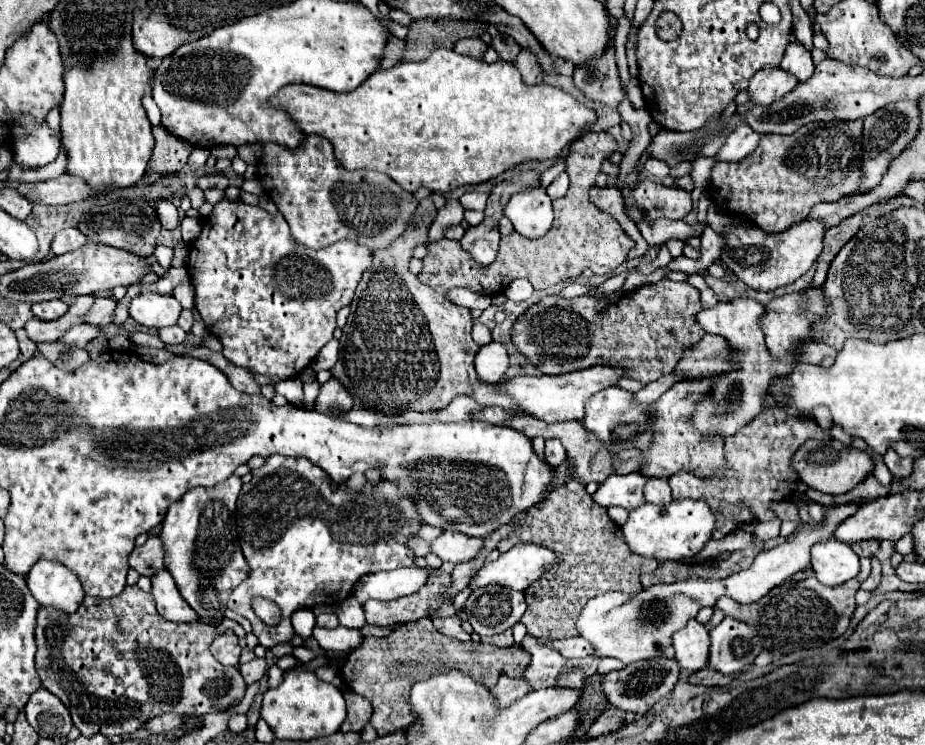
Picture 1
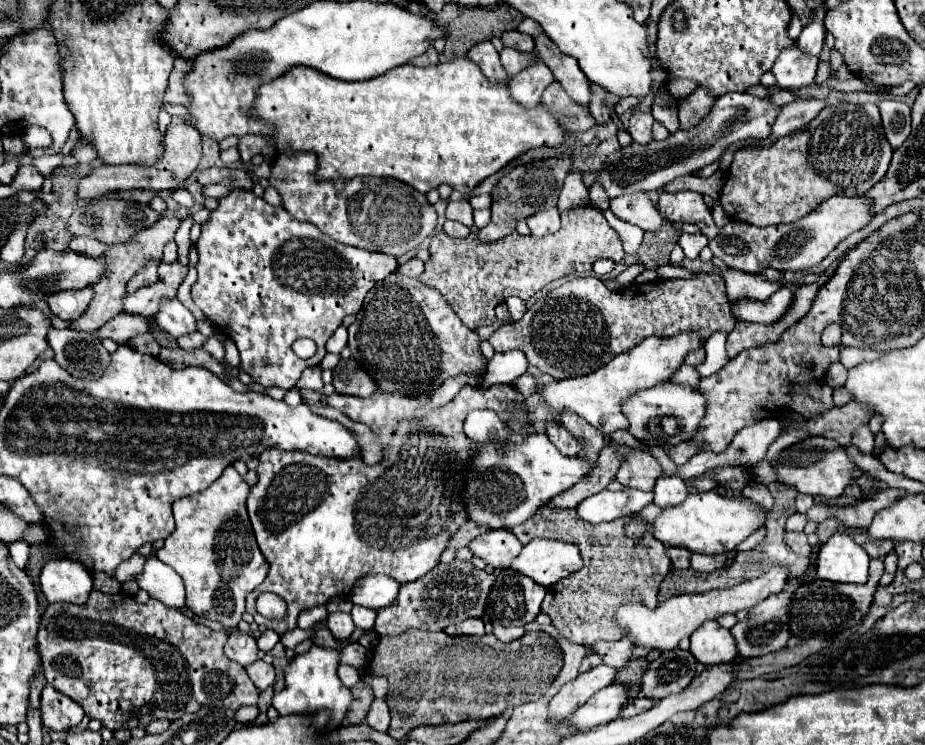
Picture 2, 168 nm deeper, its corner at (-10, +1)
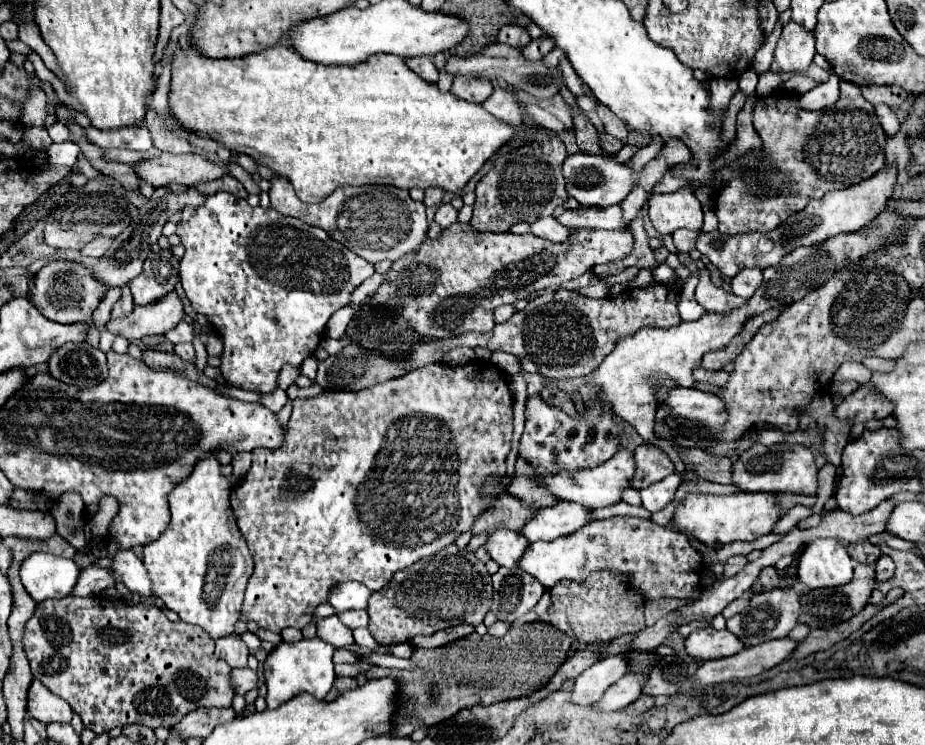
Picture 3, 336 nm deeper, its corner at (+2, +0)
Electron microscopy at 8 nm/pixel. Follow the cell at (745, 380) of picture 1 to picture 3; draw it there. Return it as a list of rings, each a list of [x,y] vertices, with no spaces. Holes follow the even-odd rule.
[[[745,267],[741,269],[741,273],[737,273],[737,277],[731,279],[731,290],[739,297],[750,299],[761,283],[763,283],[761,269]]]

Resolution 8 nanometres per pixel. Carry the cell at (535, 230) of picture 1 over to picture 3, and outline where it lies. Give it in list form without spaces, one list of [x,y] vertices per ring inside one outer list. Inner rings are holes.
[[[543,217],[531,225],[531,233],[543,239],[549,239],[553,243],[561,243],[561,241],[567,241],[571,229],[563,227],[555,217]]]

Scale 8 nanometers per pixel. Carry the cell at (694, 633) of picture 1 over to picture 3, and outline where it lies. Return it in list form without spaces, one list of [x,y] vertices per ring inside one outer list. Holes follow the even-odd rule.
[[[713,627],[693,631],[687,637],[685,647],[687,647],[687,653],[691,657],[703,659],[703,661],[707,661],[707,659],[723,659],[723,657],[735,655],[741,649],[745,649],[745,645],[733,633],[729,633],[727,629],[717,631]]]

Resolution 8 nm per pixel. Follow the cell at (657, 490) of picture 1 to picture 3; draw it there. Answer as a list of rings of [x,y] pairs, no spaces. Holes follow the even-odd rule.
[[[673,473],[673,475],[669,475],[669,477],[665,477],[663,481],[653,483],[653,485],[649,485],[649,487],[641,489],[643,507],[645,507],[647,511],[651,511],[651,513],[661,511],[661,509],[673,499],[679,483],[681,483],[681,477],[679,477],[677,473]]]

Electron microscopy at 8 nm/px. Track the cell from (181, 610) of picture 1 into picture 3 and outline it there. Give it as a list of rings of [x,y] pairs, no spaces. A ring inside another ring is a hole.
[[[121,549],[113,555],[109,571],[113,573],[115,581],[121,581],[129,591],[139,595],[151,595],[151,579],[145,565],[135,557],[131,549]]]

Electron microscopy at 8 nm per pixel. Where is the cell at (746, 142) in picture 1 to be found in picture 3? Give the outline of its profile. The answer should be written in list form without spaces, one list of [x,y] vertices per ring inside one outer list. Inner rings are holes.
[[[831,73],[827,83],[817,85],[815,89],[811,89],[809,93],[799,97],[799,105],[803,109],[825,109],[829,105],[833,105],[839,99],[839,77],[835,73]]]

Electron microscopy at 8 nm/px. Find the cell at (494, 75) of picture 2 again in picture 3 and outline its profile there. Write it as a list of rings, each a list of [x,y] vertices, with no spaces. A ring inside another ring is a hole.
[[[455,77],[451,93],[459,99],[465,99],[469,103],[483,103],[491,93],[493,85],[485,79],[473,79],[473,77]]]

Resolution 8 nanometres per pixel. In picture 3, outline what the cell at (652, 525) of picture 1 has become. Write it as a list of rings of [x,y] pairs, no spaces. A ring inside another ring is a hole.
[[[735,493],[735,495],[687,495],[687,499],[677,507],[673,523],[681,533],[693,535],[697,541],[709,547],[717,547],[731,541],[753,541],[761,535],[767,535],[771,533],[771,529],[779,519],[781,519],[781,505],[777,505],[775,493]]]

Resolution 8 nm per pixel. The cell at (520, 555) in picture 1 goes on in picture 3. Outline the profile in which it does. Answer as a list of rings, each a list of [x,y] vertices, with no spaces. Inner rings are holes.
[[[611,517],[593,521],[577,533],[569,533],[569,537],[531,543],[519,567],[539,579],[547,589],[561,583],[561,579],[581,583],[591,571],[611,571],[631,581],[629,585],[637,589],[645,601],[653,601],[657,597],[693,597],[693,591],[699,589],[703,557],[691,547],[689,539],[673,527],[661,527],[637,517]]]

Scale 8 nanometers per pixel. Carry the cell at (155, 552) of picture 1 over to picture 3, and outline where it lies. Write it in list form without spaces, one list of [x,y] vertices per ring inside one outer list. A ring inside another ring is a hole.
[[[91,565],[91,567],[81,569],[77,585],[73,587],[71,595],[91,597],[91,595],[99,595],[103,589],[113,587],[113,585],[115,585],[115,579],[113,579],[113,575],[107,569]]]

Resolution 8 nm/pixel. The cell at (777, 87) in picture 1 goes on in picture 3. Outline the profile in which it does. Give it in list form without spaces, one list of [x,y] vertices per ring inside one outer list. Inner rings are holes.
[[[789,21],[783,27],[779,43],[775,47],[775,67],[777,71],[805,71],[815,55],[815,33],[807,31],[803,25]]]

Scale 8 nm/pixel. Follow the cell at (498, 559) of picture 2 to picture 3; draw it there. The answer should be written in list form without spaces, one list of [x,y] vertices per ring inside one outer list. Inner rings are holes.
[[[499,529],[495,531],[489,541],[485,543],[491,559],[495,559],[501,567],[517,567],[517,561],[521,559],[521,553],[529,547],[529,541],[511,529]]]

